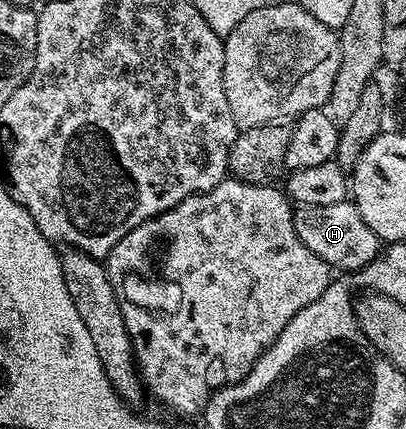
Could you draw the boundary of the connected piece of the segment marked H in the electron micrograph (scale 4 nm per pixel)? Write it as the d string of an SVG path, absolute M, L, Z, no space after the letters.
M350 200L325 206L296 206L292 212L294 232L329 268L363 271L382 249L380 237L362 220L358 208Z

